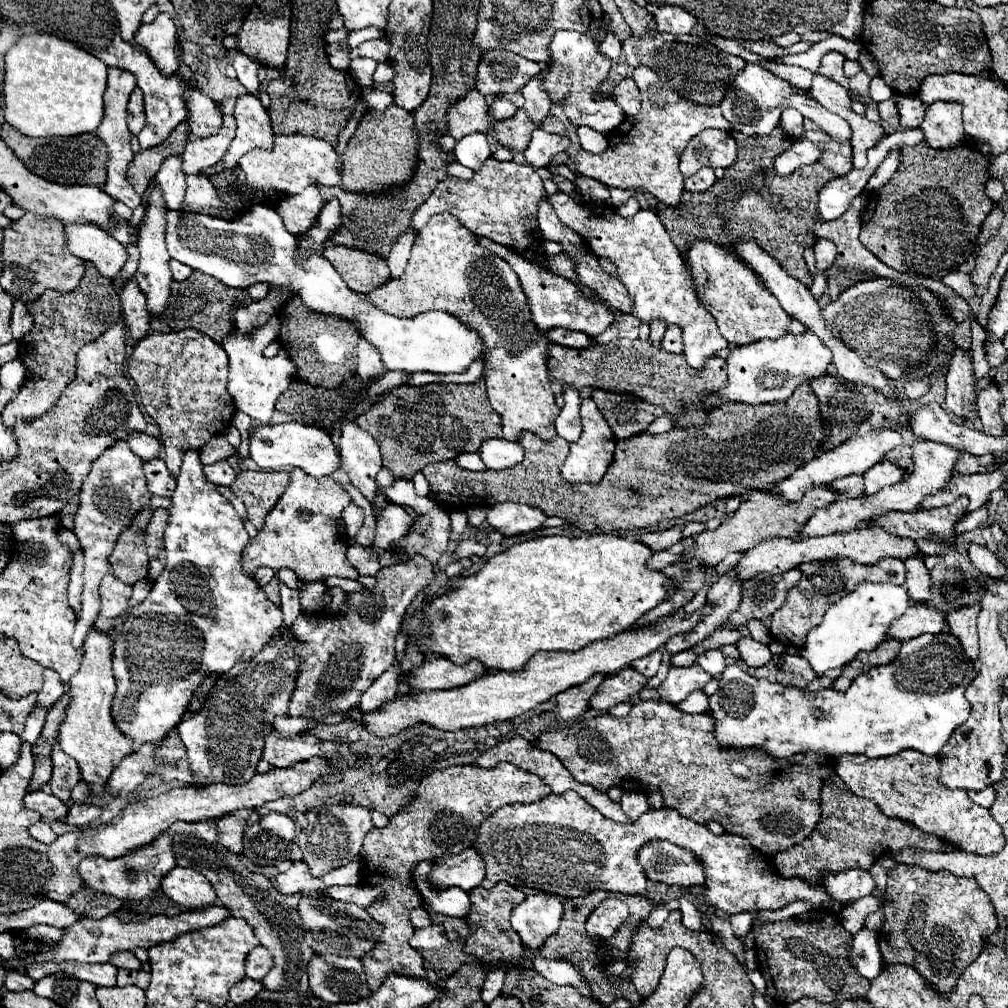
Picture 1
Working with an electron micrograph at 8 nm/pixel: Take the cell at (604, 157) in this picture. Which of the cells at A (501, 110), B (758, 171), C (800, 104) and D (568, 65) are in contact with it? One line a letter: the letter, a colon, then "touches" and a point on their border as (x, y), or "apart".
A: apart
B: touches (671, 204)
C: touches (724, 117)
D: touches (617, 126)

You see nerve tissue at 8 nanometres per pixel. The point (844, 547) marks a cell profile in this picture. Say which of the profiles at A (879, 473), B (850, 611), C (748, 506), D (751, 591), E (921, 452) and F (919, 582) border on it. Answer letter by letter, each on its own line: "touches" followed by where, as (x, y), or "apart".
A: apart
B: apart
C: touches (771, 537)
D: touches (771, 573)
E: touches (835, 532)
F: touches (913, 557)

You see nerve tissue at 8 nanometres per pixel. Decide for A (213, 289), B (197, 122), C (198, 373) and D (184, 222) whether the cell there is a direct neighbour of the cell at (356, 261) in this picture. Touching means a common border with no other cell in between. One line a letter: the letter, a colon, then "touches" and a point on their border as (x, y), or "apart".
A: apart
B: apart
C: apart
D: touches (341, 276)

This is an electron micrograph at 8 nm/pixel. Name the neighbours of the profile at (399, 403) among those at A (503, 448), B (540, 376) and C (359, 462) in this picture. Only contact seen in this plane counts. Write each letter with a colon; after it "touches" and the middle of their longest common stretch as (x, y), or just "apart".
A: touches (488, 439)
B: touches (493, 407)
C: touches (373, 437)

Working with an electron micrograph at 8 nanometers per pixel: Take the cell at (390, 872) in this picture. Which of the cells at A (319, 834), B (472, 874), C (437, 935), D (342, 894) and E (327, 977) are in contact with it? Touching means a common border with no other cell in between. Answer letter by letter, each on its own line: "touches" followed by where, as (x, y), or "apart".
A: touches (363, 840)
B: touches (452, 854)
C: touches (411, 945)
D: touches (373, 886)
E: touches (365, 975)

